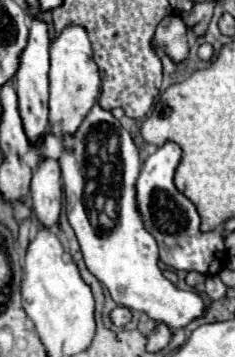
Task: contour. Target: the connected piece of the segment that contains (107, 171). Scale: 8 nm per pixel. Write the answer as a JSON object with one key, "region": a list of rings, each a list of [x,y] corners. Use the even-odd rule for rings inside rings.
{"region":[[[93,106],[89,116],[83,120],[75,136],[65,136],[63,154],[61,154],[61,170],[63,170],[63,186],[65,186],[65,210],[71,228],[81,244],[85,264],[89,272],[109,290],[111,298],[129,308],[149,314],[155,320],[163,320],[169,328],[187,326],[193,318],[205,314],[205,304],[199,294],[185,292],[175,288],[159,270],[157,242],[143,228],[137,206],[135,206],[135,180],[141,170],[139,152],[131,140],[131,134],[119,124],[119,120],[111,114]]]}

